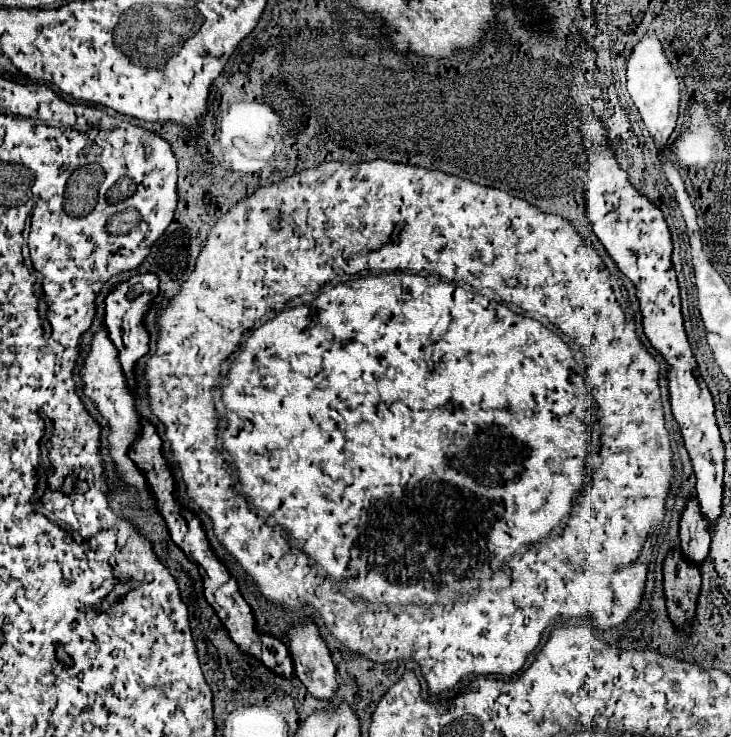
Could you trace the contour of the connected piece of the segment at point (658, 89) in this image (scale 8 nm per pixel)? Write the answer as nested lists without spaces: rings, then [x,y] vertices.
[[[648,30],[646,36],[634,46],[630,58],[628,58],[628,92],[650,132],[654,142],[658,146],[664,146],[668,136],[672,134],[678,118],[678,102],[680,102],[680,90],[678,90],[678,78],[664,56],[664,50],[660,46],[660,40],[656,38],[654,30]]]

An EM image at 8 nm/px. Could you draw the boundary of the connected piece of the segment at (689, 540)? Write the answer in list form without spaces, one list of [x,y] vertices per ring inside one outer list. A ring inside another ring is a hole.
[[[696,500],[686,504],[680,520],[680,550],[682,556],[694,566],[702,566],[710,552],[710,530],[700,514]]]

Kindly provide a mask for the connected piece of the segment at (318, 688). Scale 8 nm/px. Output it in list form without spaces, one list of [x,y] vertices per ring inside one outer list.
[[[308,622],[304,626],[288,628],[288,636],[288,650],[294,660],[296,676],[314,698],[332,700],[338,690],[336,666],[324,640],[318,636],[318,628]]]

